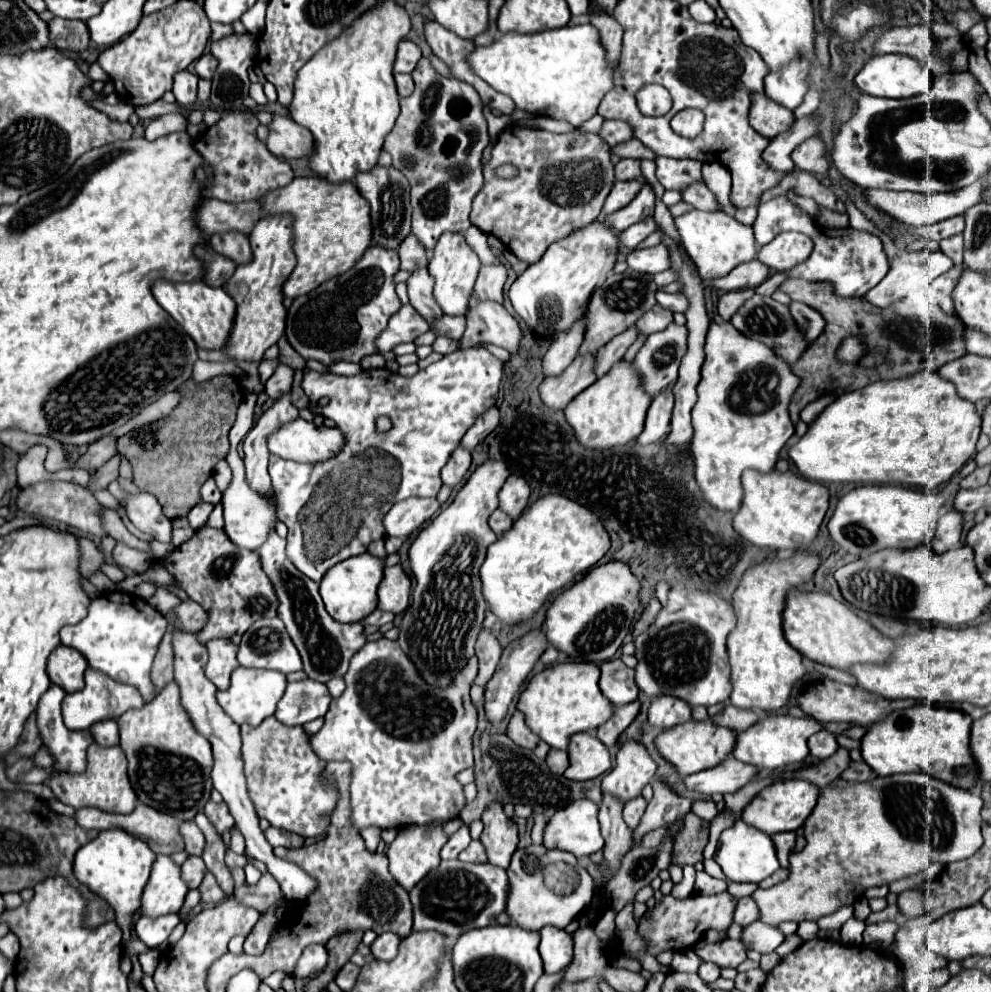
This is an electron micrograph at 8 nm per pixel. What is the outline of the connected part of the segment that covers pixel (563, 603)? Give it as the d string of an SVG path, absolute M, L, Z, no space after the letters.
M612 560L602 566L594 566L582 576L582 580L558 594L550 604L544 622L548 642L576 662L600 664L614 658L624 636L630 632L630 624L640 606L638 592L638 578L634 578L630 568L622 562Z

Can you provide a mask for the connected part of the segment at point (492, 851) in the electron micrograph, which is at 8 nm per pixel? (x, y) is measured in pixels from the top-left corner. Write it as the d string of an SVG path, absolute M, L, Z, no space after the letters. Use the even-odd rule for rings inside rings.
M490 802L490 806L486 806L486 810L482 812L482 824L484 832L480 840L486 846L488 862L508 868L518 844L516 824L504 814L500 802Z

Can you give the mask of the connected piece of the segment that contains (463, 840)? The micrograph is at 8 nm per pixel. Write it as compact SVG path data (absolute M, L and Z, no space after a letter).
M464 824L464 826L460 826L450 838L448 838L448 842L442 846L442 850L440 850L440 856L444 858L444 860L448 860L448 858L458 858L458 854L470 844L470 832L468 832L468 826Z

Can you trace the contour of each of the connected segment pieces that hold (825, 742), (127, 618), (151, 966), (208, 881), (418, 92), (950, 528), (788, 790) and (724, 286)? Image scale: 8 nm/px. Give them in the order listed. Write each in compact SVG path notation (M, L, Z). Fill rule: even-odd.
M820 730L808 738L808 748L810 748L810 754L814 758L824 760L838 750L838 742L836 742L834 734L830 734L828 730Z
M114 590L96 596L90 602L88 616L74 626L64 626L60 630L60 640L62 644L76 648L86 658L90 668L108 674L116 682L136 686L142 698L150 702L154 698L150 666L164 632L166 618L156 612L146 600L134 594Z
M150 948L150 950L148 950L148 952L144 952L144 954L138 954L140 966L142 966L142 970L144 970L146 974L152 974L152 972L156 970L158 956L160 956L160 952L158 952L156 948Z
M206 872L206 878L198 886L198 890L200 890L200 902L218 904L224 898L224 890L218 886L218 882L216 882L212 872Z
M422 58L418 62L412 78L416 82L416 88L408 98L402 98L400 116L396 118L394 128L386 136L384 148L392 154L392 166L402 170L412 184L414 212L411 217L411 232L414 232L426 250L431 252L442 232L466 232L470 228L470 204L484 182L480 158L482 150L488 146L488 128L482 112L482 100L472 86L466 86L466 82L440 76L432 68L428 58Z
M952 510L952 512L946 512L940 520L938 520L938 526L936 526L936 536L932 540L932 550L934 552L946 552L950 548L954 548L954 544L960 540L960 532L962 532L962 514Z
M784 780L770 784L762 792L758 792L752 798L752 802L742 810L740 818L746 824L770 836L776 832L790 832L790 830L798 830L804 824L804 820L810 816L812 808L816 806L816 800L818 800L818 786L806 780Z
M758 260L746 262L736 266L728 276L712 280L710 286L712 288L720 288L720 290L740 290L740 288L756 288L760 286L766 278L770 276L770 268L764 266Z

